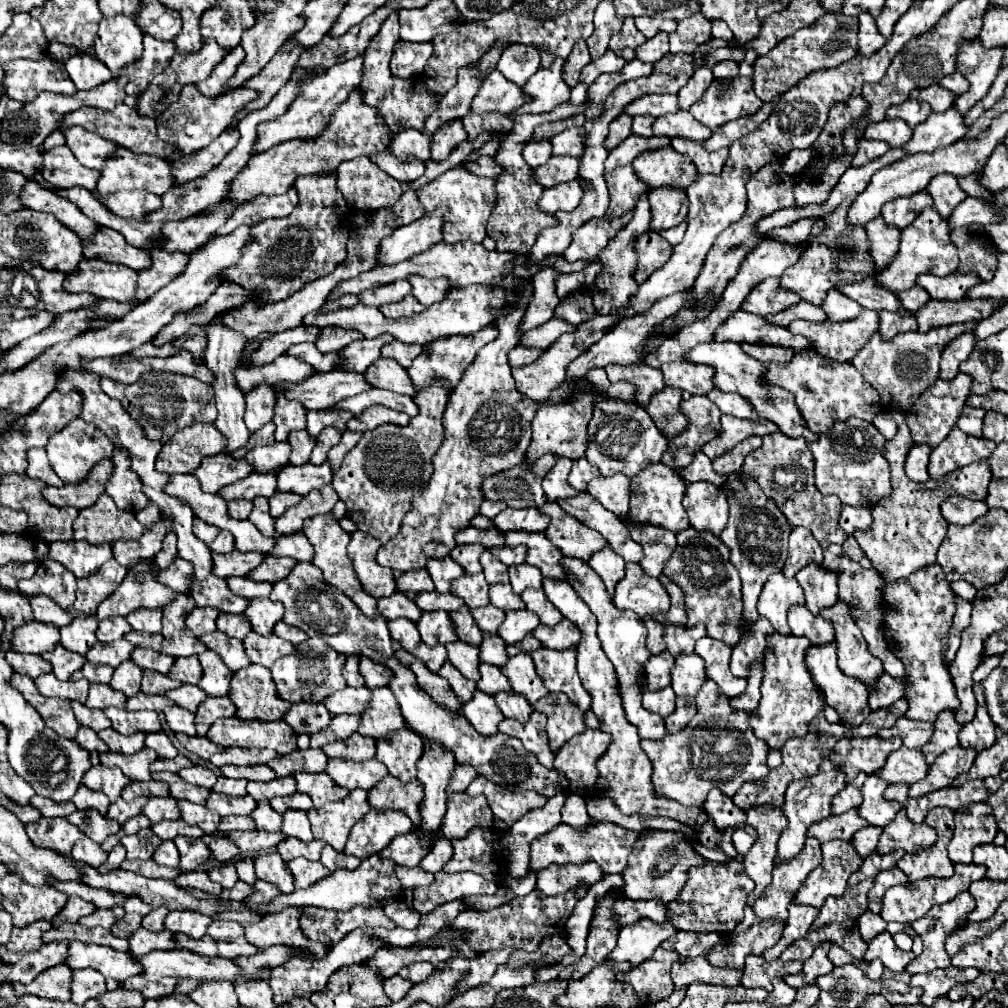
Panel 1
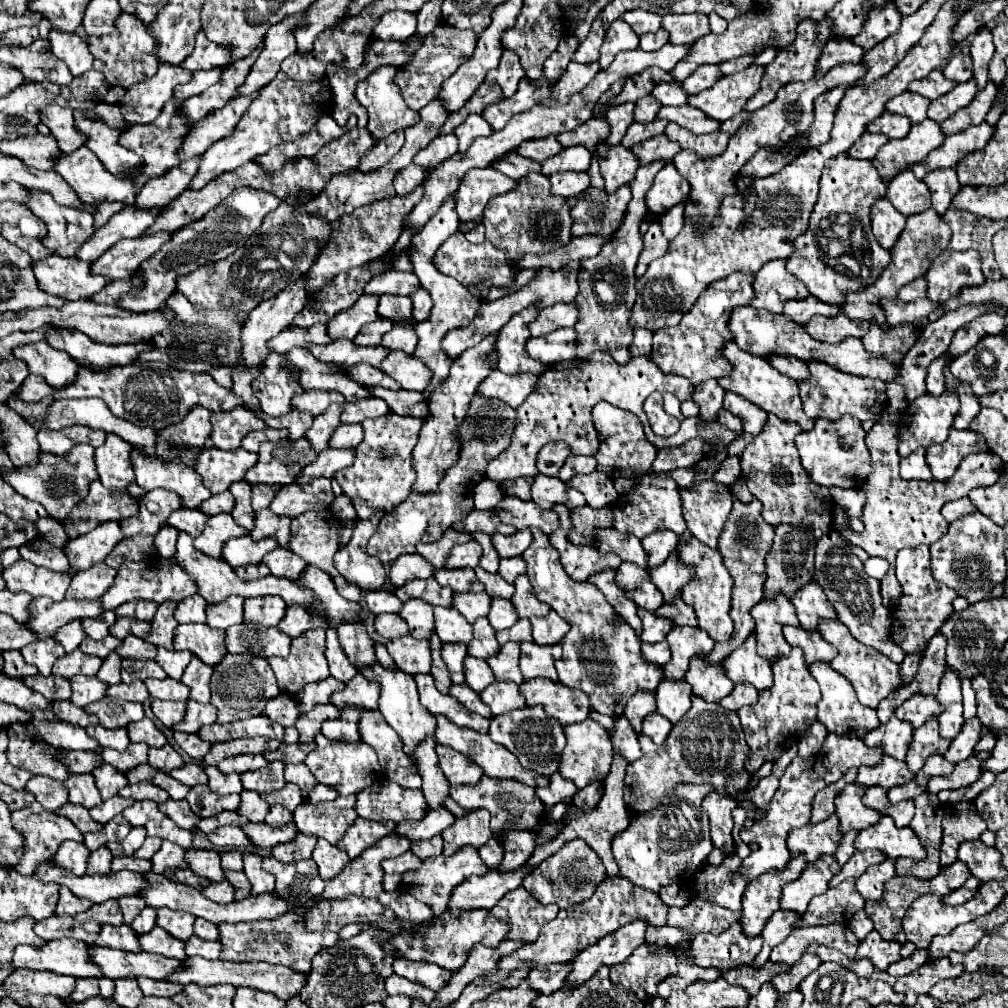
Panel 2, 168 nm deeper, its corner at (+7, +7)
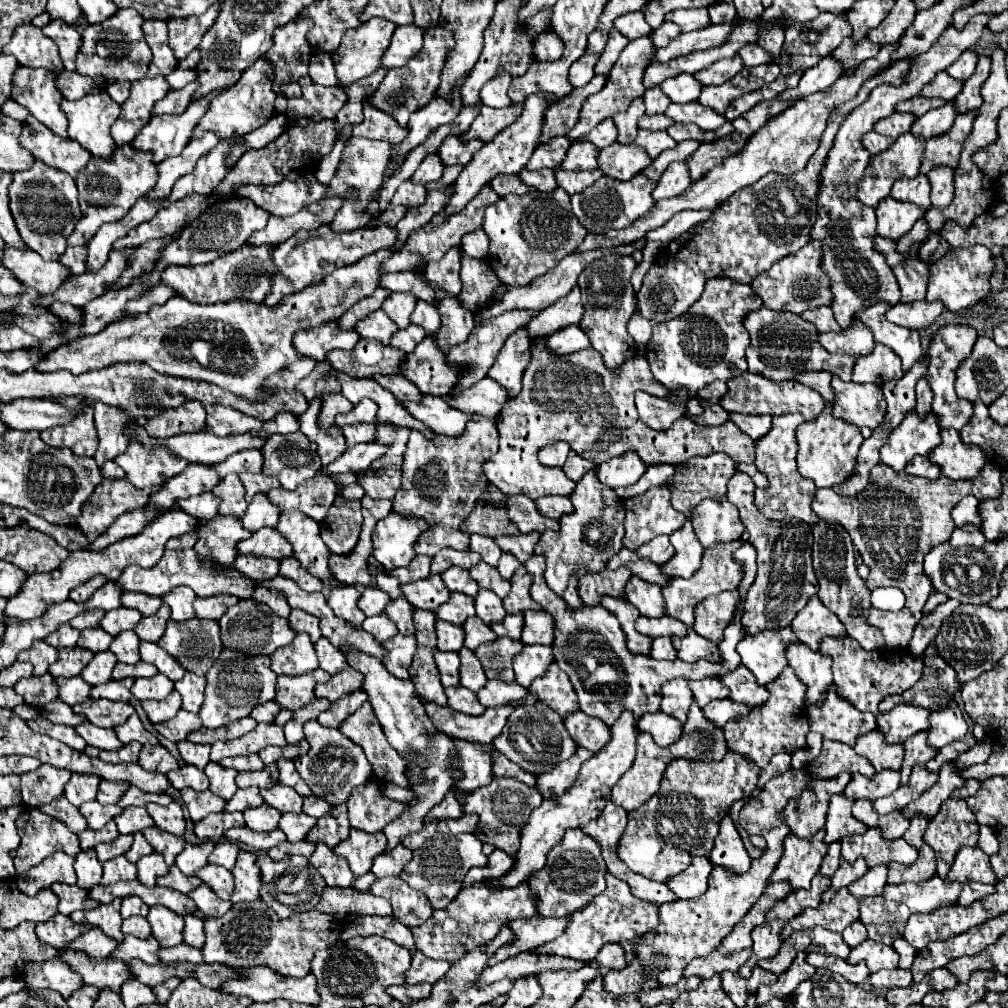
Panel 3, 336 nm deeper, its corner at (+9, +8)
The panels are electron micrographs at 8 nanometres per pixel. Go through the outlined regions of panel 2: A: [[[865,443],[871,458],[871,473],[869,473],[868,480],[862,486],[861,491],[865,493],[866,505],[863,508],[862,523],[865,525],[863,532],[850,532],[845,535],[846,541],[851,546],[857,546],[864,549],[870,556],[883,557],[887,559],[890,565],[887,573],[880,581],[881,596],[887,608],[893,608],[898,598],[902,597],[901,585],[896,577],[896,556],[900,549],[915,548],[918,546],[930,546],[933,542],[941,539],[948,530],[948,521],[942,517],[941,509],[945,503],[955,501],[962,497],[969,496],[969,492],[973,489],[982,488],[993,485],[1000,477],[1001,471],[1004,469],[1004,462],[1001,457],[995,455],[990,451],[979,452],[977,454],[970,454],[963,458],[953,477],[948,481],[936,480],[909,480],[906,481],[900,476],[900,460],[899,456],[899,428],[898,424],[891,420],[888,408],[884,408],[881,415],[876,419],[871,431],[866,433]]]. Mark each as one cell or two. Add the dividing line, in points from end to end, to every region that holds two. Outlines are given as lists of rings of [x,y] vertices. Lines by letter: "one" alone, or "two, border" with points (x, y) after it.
A: one

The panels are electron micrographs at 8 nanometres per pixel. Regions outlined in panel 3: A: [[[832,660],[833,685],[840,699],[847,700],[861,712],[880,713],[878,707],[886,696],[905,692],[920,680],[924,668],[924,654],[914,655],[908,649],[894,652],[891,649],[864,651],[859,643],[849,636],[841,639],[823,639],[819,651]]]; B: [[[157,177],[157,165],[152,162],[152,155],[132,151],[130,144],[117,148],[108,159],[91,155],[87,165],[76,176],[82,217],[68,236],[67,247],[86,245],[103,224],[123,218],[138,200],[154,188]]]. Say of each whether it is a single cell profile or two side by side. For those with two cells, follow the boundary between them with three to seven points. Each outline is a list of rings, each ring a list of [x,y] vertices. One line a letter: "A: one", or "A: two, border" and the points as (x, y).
A: one
B: one

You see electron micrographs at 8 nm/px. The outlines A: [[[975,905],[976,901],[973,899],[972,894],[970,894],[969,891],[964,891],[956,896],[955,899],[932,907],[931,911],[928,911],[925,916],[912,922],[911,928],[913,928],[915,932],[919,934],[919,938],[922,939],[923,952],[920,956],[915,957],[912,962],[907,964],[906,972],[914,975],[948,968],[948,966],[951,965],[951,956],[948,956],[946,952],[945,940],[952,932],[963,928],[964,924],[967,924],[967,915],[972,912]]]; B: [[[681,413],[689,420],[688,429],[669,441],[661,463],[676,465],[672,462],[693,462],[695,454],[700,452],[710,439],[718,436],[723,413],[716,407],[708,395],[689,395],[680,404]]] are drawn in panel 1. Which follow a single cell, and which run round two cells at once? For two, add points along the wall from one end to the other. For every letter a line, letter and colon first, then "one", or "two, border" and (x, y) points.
A: one
B: one

